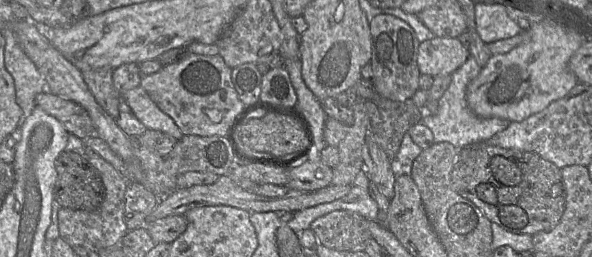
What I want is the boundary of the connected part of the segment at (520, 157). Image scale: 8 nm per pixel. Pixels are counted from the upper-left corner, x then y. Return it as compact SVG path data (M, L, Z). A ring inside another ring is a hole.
M486 141L468 144L458 151L452 172L452 188L473 202L493 223L506 231L534 235L552 230L561 220L566 206L566 192L561 169L534 152L506 149ZM494 156L513 161L522 171L522 181L515 186L499 182L491 170Z

